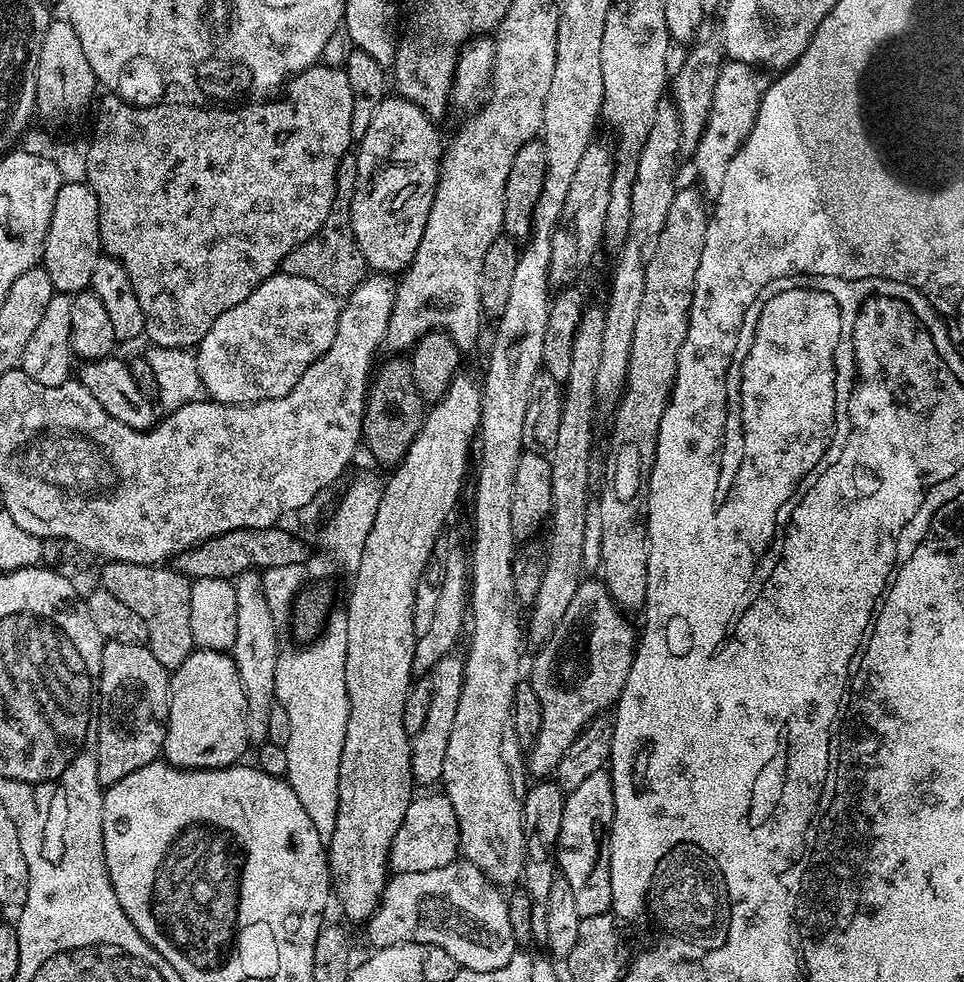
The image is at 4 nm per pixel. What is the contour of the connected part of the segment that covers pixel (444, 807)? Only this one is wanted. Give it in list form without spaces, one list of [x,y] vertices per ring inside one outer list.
[[[437,794],[417,795],[413,798],[406,810],[406,818],[402,818],[402,826],[398,826],[398,834],[394,834],[394,842],[388,855],[389,869],[393,873],[418,874],[453,864],[460,855],[458,818],[454,814],[454,806],[450,806],[448,797]]]

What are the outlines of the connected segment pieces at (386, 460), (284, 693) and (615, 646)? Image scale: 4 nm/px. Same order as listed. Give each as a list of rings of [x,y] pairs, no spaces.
[[[396,354],[393,360],[375,369],[368,385],[368,399],[364,402],[364,430],[362,440],[373,458],[386,468],[393,468],[405,456],[410,443],[418,434],[426,415],[426,401],[414,386],[411,363],[403,355]]]
[[[338,610],[332,617],[328,616],[319,635],[303,646],[305,648],[285,647],[281,651],[278,670],[274,670],[274,690],[276,703],[286,710],[290,718],[290,742],[286,742],[284,747],[287,782],[294,794],[298,794],[298,802],[302,802],[310,822],[314,822],[314,830],[318,830],[320,837],[327,842],[338,822],[338,766],[342,762],[346,722],[350,714],[350,702],[346,694],[346,611]]]
[[[581,579],[578,590],[574,590],[574,598],[570,601],[570,606],[566,610],[566,614],[562,614],[562,622],[558,622],[558,626],[554,630],[552,637],[537,651],[540,653],[537,654],[536,661],[532,664],[532,684],[530,684],[530,690],[536,695],[538,702],[542,706],[542,722],[539,728],[535,729],[534,732],[536,741],[532,744],[532,753],[529,751],[526,756],[527,771],[531,773],[531,775],[533,772],[536,778],[551,777],[553,773],[555,773],[558,762],[562,758],[562,754],[566,754],[566,750],[570,750],[570,746],[578,738],[578,734],[588,727],[589,722],[592,721],[595,716],[605,715],[605,713],[615,705],[616,701],[619,700],[622,694],[622,686],[626,686],[626,674],[630,674],[632,659],[636,657],[636,646],[638,643],[637,629],[632,629],[632,624],[627,619],[631,620],[614,602],[614,598],[610,594],[610,590],[605,586],[603,579]]]

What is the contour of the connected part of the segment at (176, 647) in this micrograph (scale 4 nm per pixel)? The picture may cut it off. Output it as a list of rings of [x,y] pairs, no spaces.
[[[109,560],[100,572],[99,587],[108,589],[142,622],[146,622],[148,642],[146,647],[152,651],[154,658],[162,662],[162,666],[175,670],[186,662],[194,651],[192,631],[190,630],[190,590],[192,580],[188,579],[173,566],[158,564],[135,564],[121,560]]]

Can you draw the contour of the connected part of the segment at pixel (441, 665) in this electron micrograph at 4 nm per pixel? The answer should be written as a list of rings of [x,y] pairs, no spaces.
[[[453,650],[432,667],[430,679],[430,707],[422,730],[414,734],[412,741],[412,778],[417,785],[440,784],[442,765],[446,762],[446,749],[450,743],[450,733],[454,730],[454,717],[458,715],[458,698],[462,698],[462,682],[464,681],[464,656]]]

